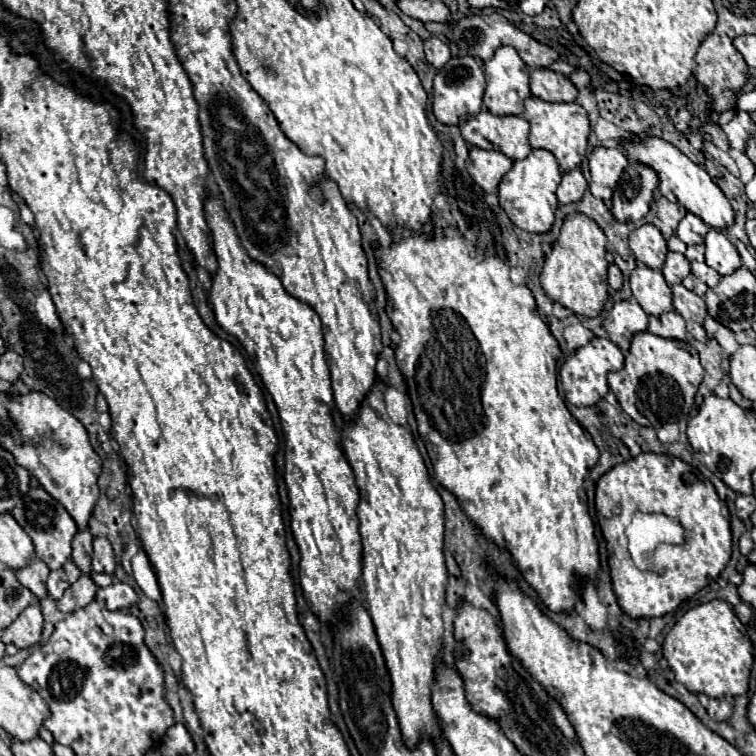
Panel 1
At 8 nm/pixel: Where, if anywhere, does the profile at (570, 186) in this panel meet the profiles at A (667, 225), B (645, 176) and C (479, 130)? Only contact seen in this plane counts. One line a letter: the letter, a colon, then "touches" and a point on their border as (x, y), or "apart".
A: apart
B: apart
C: apart

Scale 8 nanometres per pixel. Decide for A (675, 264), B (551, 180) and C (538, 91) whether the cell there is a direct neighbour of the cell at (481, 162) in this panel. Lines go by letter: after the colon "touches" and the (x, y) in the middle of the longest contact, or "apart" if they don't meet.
A: apart
B: touches (502, 177)
C: apart

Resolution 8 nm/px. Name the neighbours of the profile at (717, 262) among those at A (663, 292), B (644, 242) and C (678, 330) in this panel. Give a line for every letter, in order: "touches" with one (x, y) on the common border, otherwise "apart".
A: apart
B: apart
C: apart

